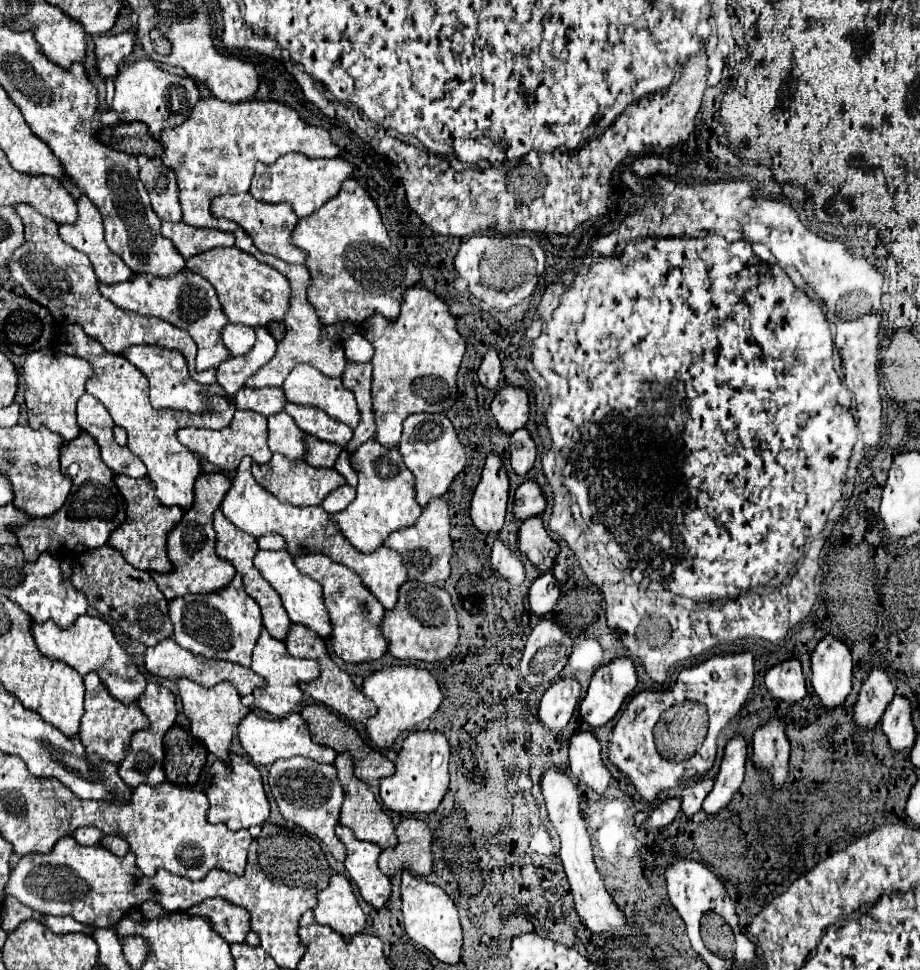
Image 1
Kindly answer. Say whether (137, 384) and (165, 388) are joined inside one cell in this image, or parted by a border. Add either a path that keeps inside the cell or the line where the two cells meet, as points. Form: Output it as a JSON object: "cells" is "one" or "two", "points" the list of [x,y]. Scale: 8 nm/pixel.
{"cells":"two","points":[[122,355],[127,360],[130,360],[147,377],[150,386],[149,398],[153,408],[156,408],[158,411],[171,409],[197,413]]}

